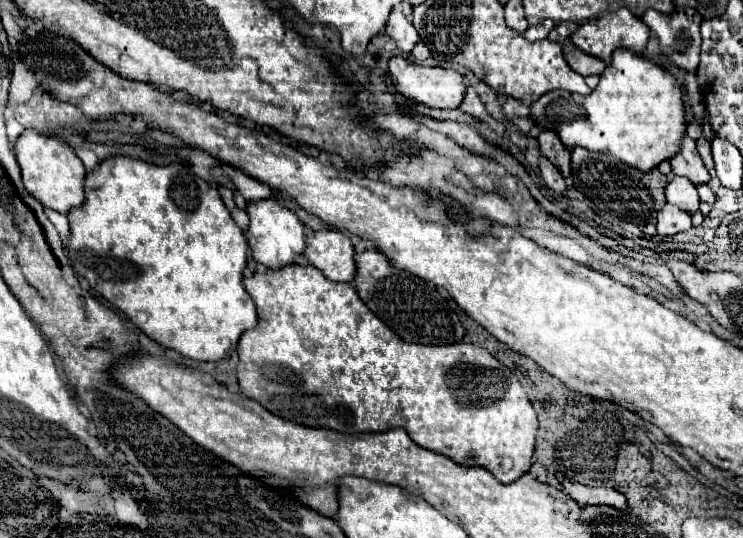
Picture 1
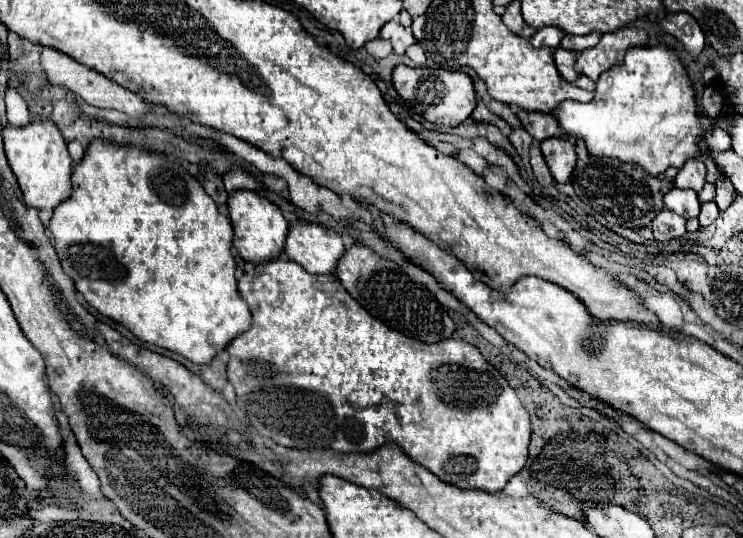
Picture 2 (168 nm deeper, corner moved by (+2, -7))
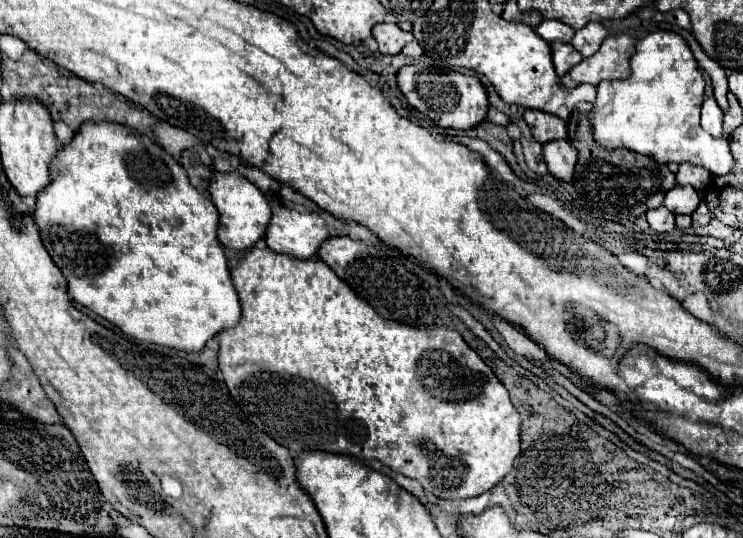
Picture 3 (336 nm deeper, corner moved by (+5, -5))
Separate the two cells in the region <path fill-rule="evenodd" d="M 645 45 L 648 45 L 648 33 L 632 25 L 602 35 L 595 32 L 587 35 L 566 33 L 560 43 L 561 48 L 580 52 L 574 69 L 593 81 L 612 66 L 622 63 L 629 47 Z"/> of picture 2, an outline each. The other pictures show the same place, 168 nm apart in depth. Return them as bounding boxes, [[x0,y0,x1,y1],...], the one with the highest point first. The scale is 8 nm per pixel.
[[574,25,648,81],[560,32,601,52]]

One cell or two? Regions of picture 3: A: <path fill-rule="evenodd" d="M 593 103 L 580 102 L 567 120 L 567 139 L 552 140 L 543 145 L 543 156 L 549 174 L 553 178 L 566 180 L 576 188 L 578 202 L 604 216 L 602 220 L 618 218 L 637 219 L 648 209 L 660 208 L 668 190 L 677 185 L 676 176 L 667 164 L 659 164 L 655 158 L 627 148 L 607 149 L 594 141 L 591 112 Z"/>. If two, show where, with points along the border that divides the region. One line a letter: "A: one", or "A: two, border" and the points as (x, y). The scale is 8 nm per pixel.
A: two, border (567, 138), (576, 151), (577, 156), (571, 184)

